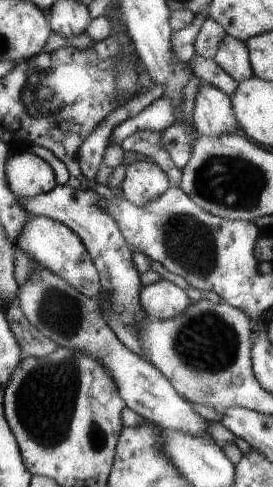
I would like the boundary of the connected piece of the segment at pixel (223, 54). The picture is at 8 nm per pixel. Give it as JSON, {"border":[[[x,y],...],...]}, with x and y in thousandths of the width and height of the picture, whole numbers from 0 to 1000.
{"border":[[[835,68],[813,72],[799,84],[799,101],[784,109],[784,125],[835,150],[850,154],[857,166],[879,166],[908,154],[930,154],[916,142],[916,121],[908,121],[908,101],[901,84],[850,76]]]}

